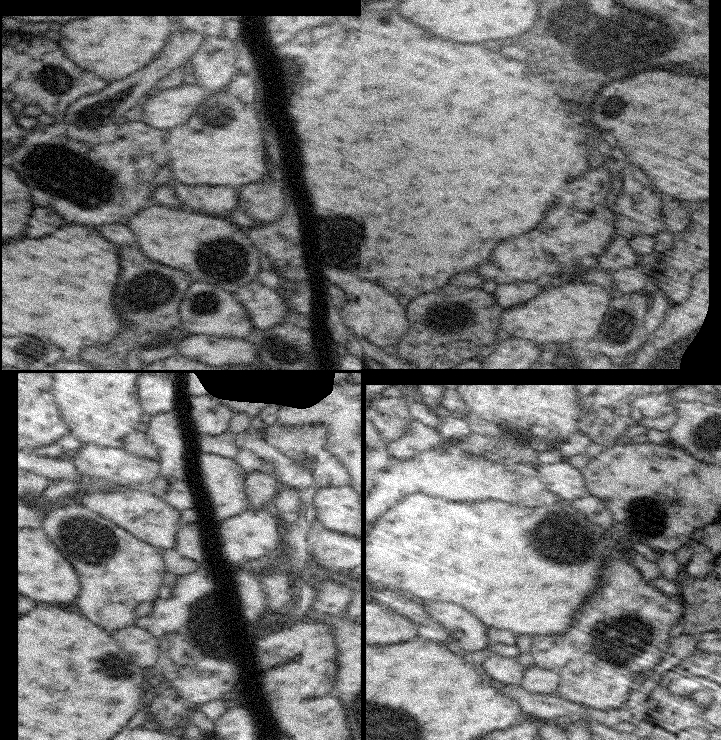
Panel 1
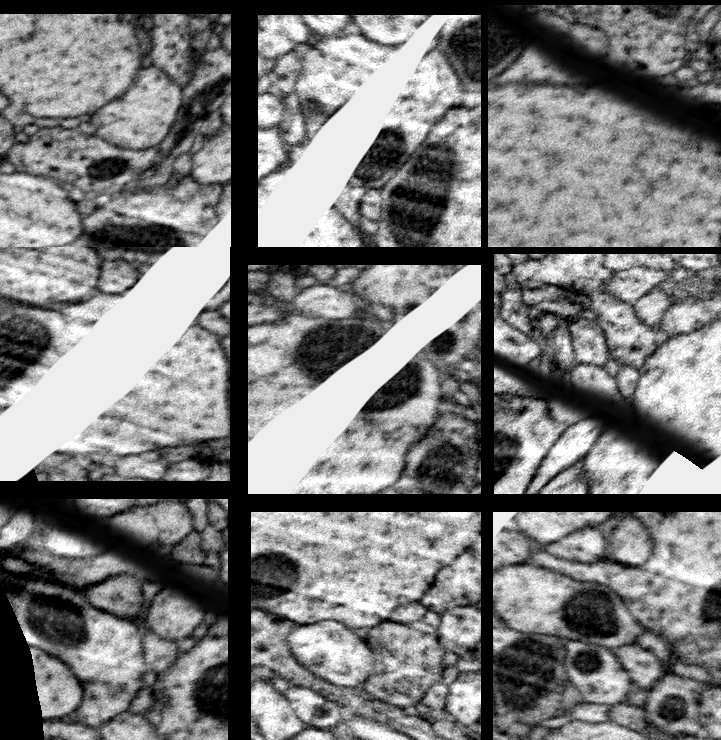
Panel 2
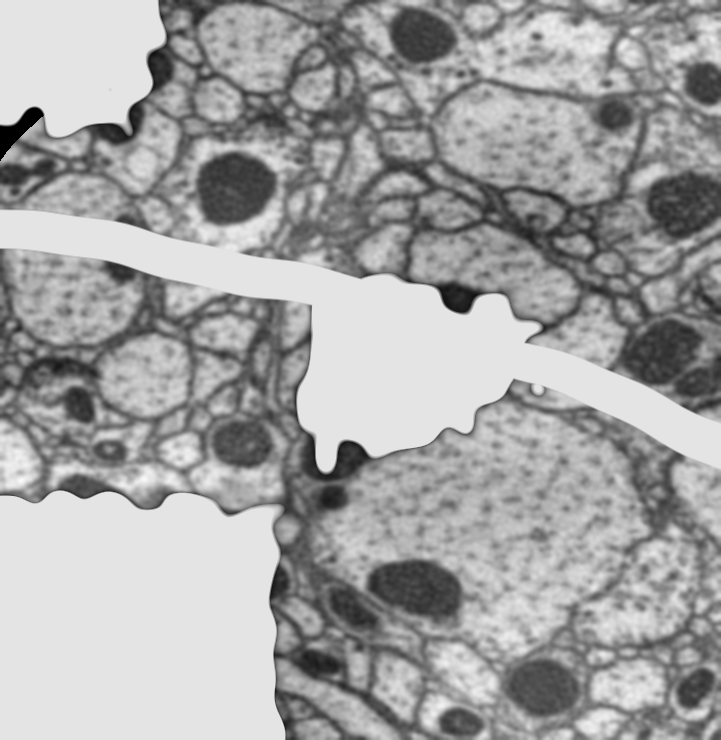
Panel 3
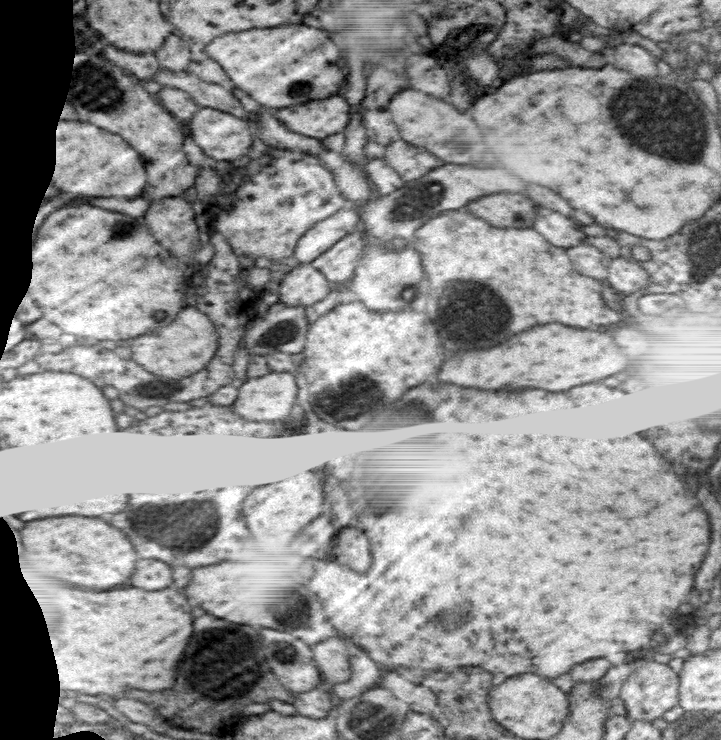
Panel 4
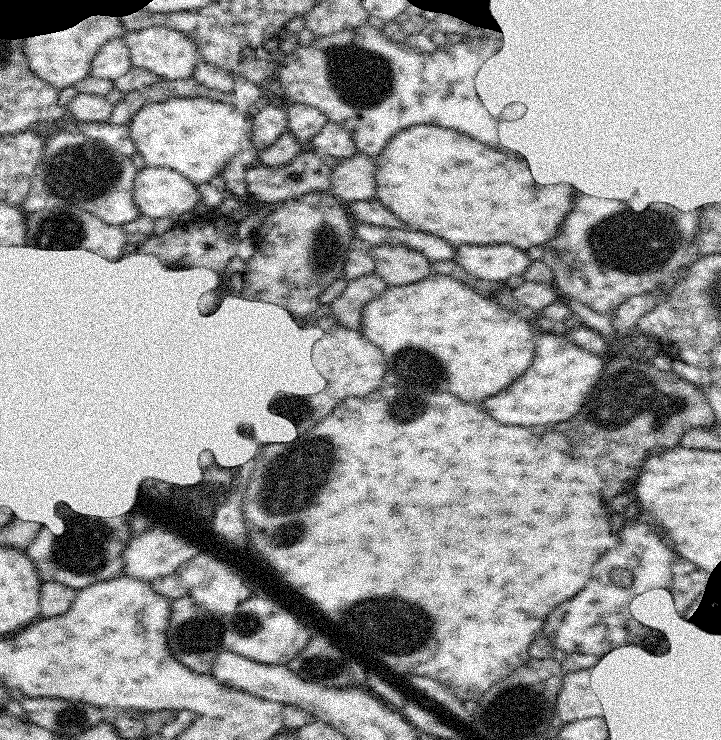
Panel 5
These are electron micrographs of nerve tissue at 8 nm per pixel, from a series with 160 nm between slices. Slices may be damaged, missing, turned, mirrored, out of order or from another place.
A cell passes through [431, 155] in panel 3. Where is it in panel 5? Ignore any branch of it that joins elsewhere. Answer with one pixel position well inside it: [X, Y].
[356, 180]

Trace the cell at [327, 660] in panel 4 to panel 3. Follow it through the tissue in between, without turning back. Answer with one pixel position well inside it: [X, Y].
[301, 611]

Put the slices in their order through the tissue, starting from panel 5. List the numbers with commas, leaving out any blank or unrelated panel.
5, 3, 1, 2, 4

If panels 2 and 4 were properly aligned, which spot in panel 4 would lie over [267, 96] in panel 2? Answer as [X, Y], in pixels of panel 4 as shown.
[281, 357]

